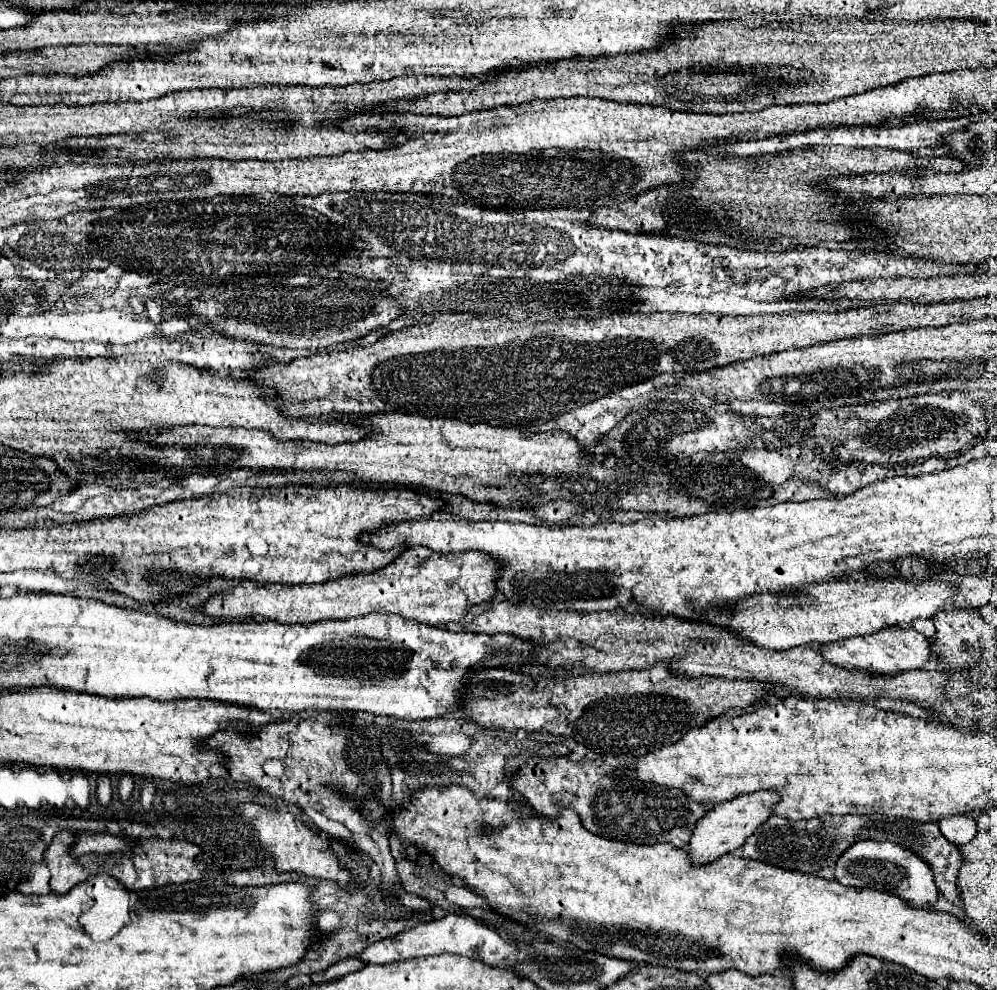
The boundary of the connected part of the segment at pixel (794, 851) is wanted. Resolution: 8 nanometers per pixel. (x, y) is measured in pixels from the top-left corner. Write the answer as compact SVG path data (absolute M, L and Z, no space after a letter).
M772 815L754 831L752 837L746 839L746 843L740 849L740 855L782 869L814 875L822 867L834 867L834 863L846 851L846 847L850 847L854 841L860 839L892 841L904 849L910 849L932 867L936 887L946 897L946 901L959 903L960 890L957 887L957 876L958 869L962 865L962 855L958 847L940 833L936 821L924 823L916 819L886 817L886 815L822 815L808 821L790 821Z

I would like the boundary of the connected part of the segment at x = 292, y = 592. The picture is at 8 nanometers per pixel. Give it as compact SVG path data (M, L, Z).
M410 547L406 549L396 563L390 563L388 567L374 571L374 573L358 573L342 579L332 579L326 583L301 585L283 584L258 584L257 587L232 587L226 595L212 595L202 605L202 615L210 619L272 619L278 623L314 623L314 621L326 621L326 619L352 619L362 617L368 613L396 613L406 619L414 619L428 625L440 625L458 621L466 615L466 609L484 603L496 595L494 579L498 577L498 565L492 561L492 557L486 557L484 553L466 551L466 553L434 553L428 547Z

